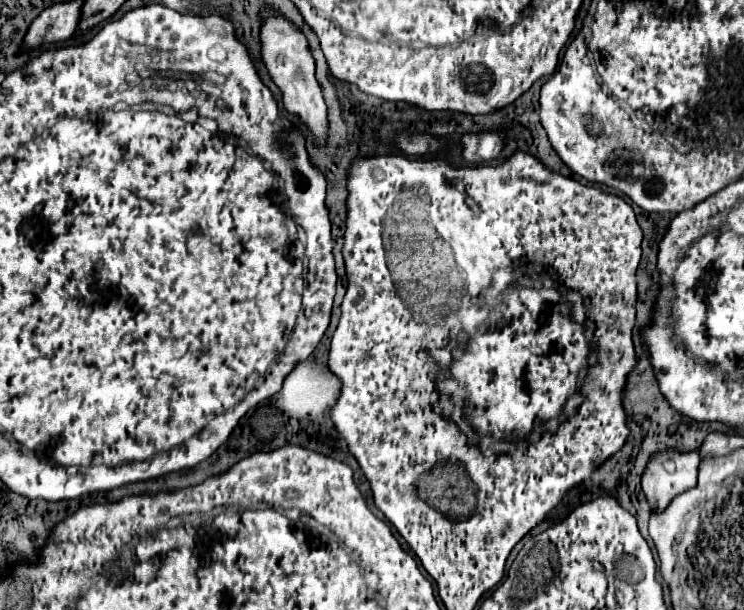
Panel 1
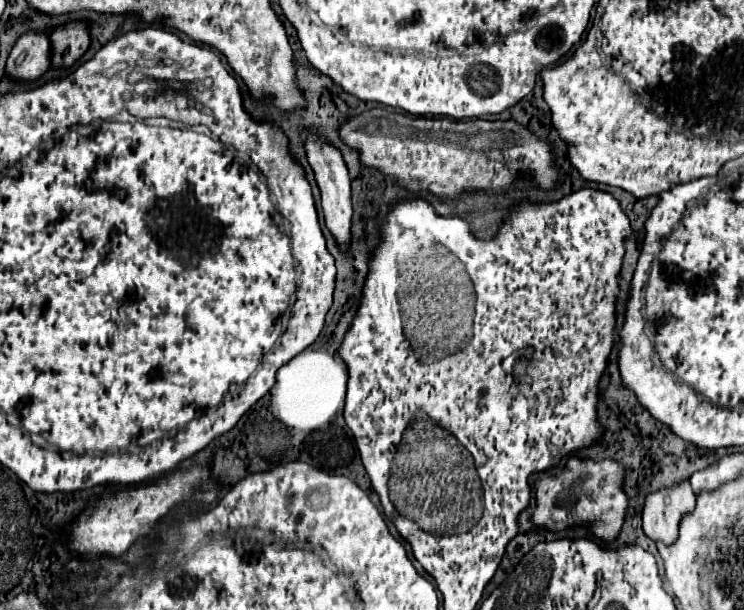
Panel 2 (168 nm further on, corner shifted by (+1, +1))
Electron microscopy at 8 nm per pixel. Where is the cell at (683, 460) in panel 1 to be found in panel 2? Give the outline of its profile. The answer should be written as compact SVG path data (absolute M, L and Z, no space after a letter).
M682 481L672 489L650 493L642 511L644 533L652 541L672 545L678 537L680 517L684 517L684 513L692 513L692 505L696 505L696 497L688 481Z

